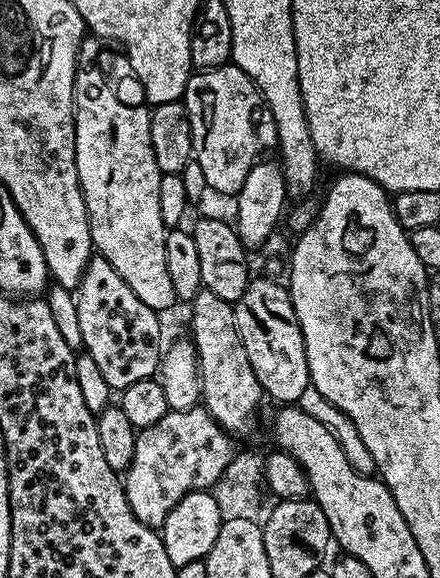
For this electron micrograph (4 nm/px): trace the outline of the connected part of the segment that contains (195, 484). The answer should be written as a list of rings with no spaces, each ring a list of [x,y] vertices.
[[[204,408],[169,409],[162,418],[155,420],[155,424],[144,427],[137,436],[135,456],[123,474],[125,495],[139,521],[144,526],[160,528],[164,526],[171,508],[175,508],[183,496],[193,490],[208,491],[216,486],[228,468],[229,461],[235,456],[235,449],[229,441],[231,438],[227,431]]]

